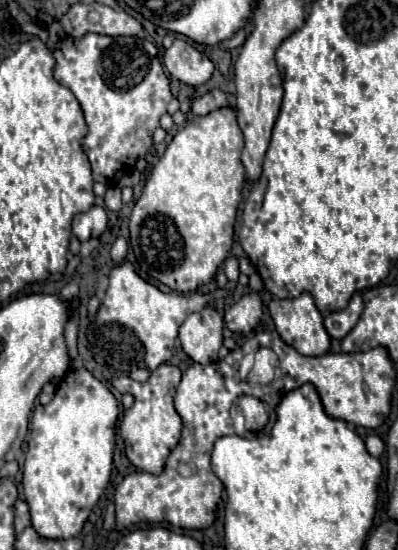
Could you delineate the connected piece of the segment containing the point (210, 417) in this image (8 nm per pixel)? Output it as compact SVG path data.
M226 361L190 365L176 389L174 407L182 417L182 437L168 455L166 467L160 475L134 471L124 477L114 493L116 501L116 527L124 529L140 521L170 523L180 529L206 529L216 519L216 507L222 499L222 481L210 467L212 447L220 437L234 435L230 409L234 401L250 391L248 385L228 369Z

